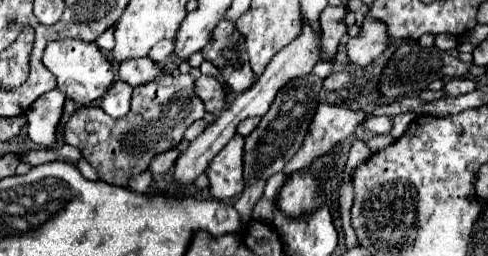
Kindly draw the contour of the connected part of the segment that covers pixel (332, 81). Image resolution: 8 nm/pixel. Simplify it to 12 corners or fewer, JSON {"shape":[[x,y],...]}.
{"shape":[[331,73],[323,87],[327,91],[343,89],[351,83],[347,73]]}

